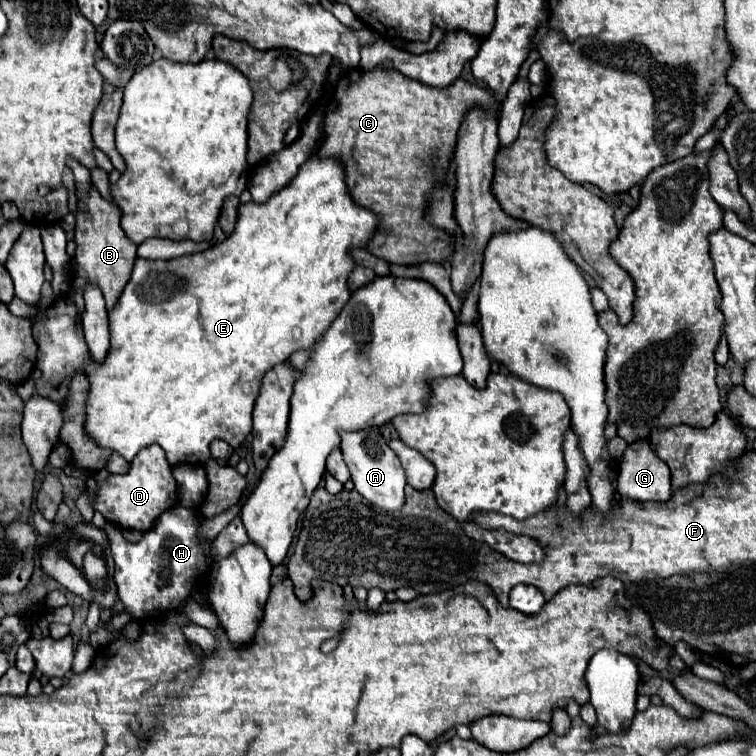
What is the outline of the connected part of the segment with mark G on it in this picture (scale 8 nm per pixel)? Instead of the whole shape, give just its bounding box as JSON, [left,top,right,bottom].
[616,440,672,502]

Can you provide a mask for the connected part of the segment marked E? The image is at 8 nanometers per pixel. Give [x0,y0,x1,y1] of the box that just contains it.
[32,156,380,466]

